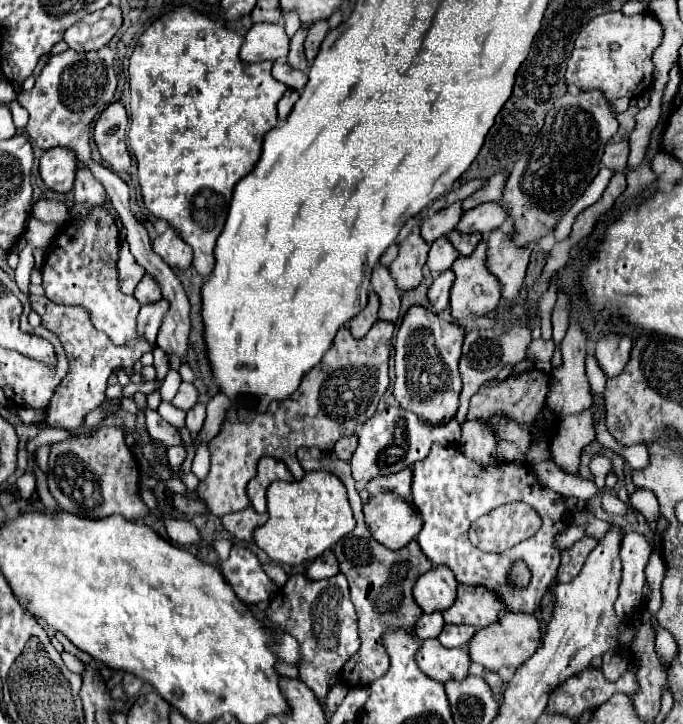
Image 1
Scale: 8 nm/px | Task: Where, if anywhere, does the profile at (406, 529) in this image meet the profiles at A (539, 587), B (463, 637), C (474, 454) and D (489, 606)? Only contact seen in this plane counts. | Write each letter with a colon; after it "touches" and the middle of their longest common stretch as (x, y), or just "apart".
A: touches (419, 515)
B: apart
C: apart
D: apart

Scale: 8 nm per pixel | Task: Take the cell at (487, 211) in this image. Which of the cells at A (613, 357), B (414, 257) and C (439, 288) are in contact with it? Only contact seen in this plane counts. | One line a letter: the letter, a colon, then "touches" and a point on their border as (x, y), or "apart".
A: apart
B: apart
C: apart

